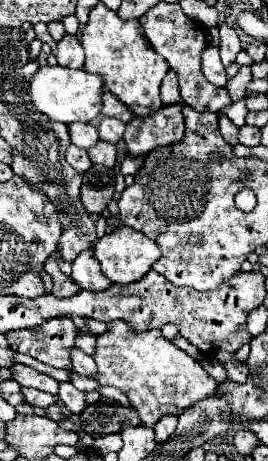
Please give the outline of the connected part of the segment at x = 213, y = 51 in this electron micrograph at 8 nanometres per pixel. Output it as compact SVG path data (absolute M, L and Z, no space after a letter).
M208 45L202 51L202 73L210 83L214 83L218 87L224 87L226 81L228 81L226 79L226 69L224 69L220 57L218 57L218 49L212 47L212 45Z

